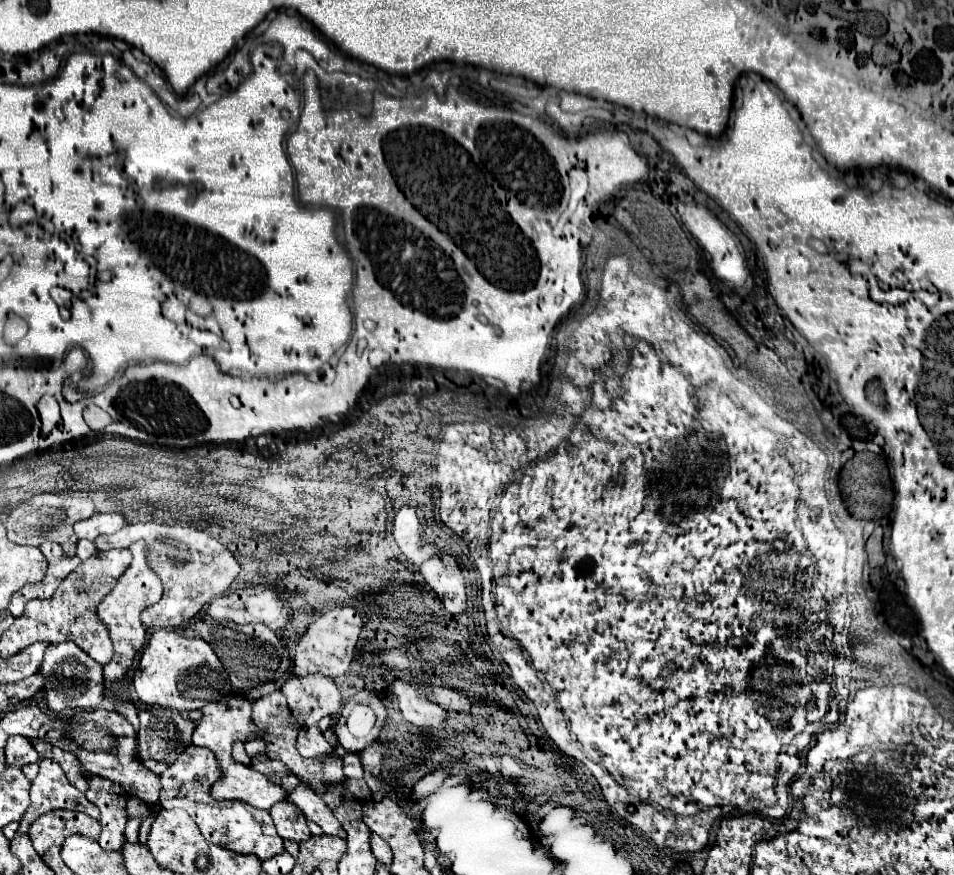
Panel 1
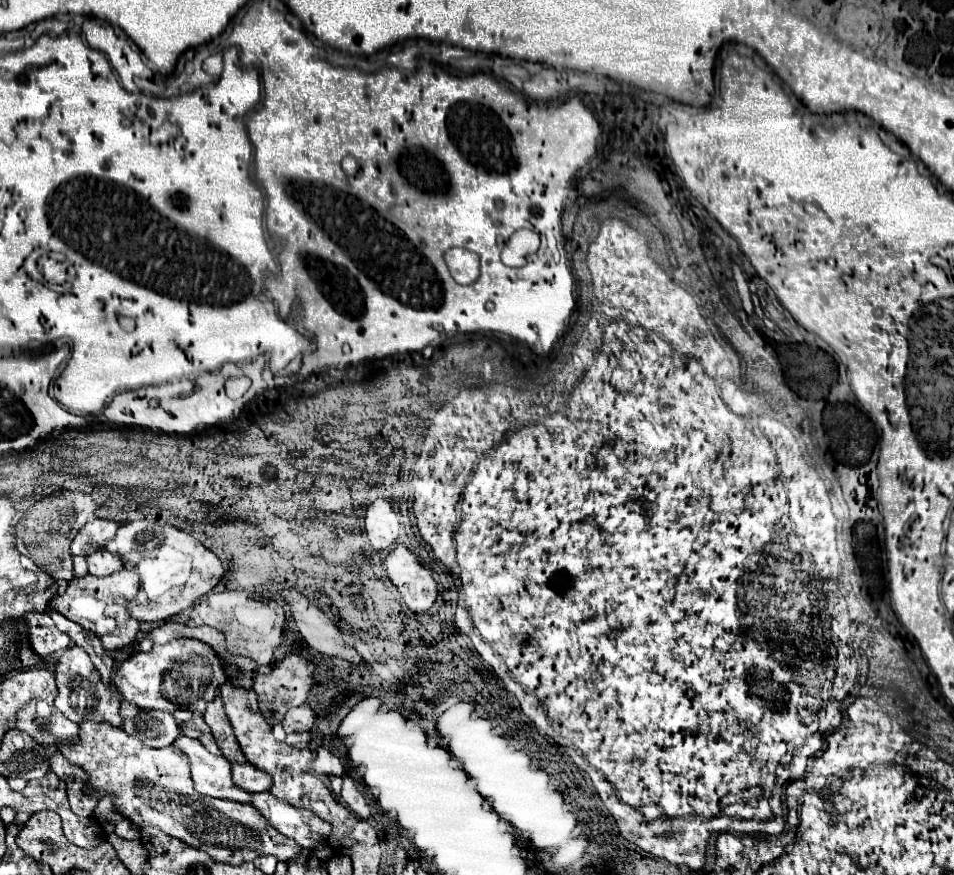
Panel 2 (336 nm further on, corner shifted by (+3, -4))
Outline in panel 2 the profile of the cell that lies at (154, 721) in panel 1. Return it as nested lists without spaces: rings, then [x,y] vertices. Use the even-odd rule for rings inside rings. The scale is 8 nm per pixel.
[[[139,711],[123,723],[123,729],[153,749],[169,747],[181,735],[177,721],[167,711]]]

